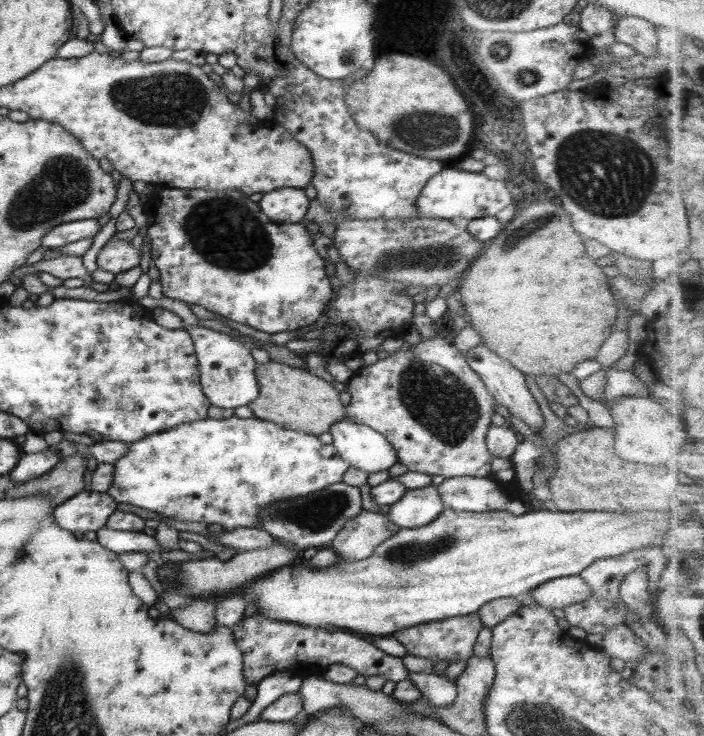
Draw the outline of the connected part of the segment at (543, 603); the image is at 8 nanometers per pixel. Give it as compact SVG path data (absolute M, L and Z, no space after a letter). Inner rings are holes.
M579 575L552 578L530 590L530 598L537 606L559 611L564 606L587 601L589 595L589 587Z

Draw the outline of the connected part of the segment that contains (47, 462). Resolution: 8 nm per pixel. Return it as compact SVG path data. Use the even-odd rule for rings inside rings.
M44 450L35 454L21 454L15 466L6 474L14 484L21 484L33 480L48 471L61 457Z

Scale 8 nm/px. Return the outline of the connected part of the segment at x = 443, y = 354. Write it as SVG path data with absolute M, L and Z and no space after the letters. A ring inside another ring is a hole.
M434 335L431 338L421 339L412 348L406 350L399 349L393 352L393 354L389 353L387 358L377 360L375 364L369 366L362 365L357 371L361 376L365 376L365 378L351 377L345 383L345 390L349 393L350 401L348 405L344 407L344 416L351 422L368 426L375 432L381 434L392 446L399 464L403 464L403 466L411 472L418 472L425 475L439 474L439 476L443 476L445 479L453 477L483 478L489 474L489 464L491 464L492 456L486 449L486 444L484 442L487 429L491 425L491 420L489 418L495 414L496 400L492 394L487 392L480 376L475 371L469 369L466 360L457 352L453 344L446 342L445 339L438 335Z

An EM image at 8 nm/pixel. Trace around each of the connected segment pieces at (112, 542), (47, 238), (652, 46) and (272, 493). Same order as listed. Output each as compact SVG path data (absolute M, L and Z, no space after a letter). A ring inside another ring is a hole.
M104 526L95 531L97 544L114 553L122 552L159 552L156 537L145 535L142 531L127 532L124 530L111 530Z
M80 219L76 222L65 222L43 234L40 246L45 249L55 249L77 242L77 240L93 239L100 232L103 220Z
M633 16L619 17L612 31L616 42L630 46L636 54L651 58L655 63L656 36L651 23Z
M204 419L181 423L128 444L125 456L113 464L114 477L106 494L115 502L157 512L179 522L219 524L221 531L258 526L259 510L276 500L288 500L318 492L339 482L349 465L338 456L332 443L321 444L316 436L279 427L261 419Z

